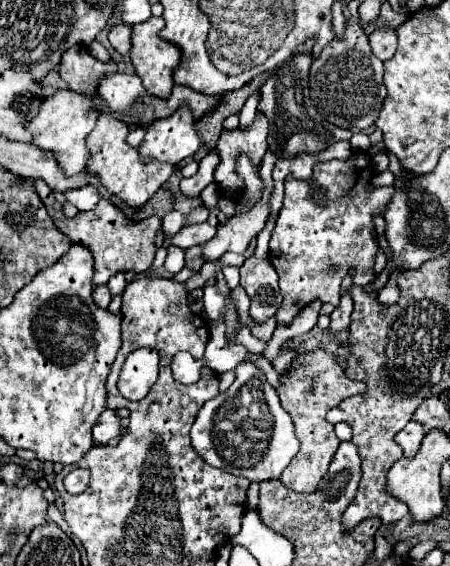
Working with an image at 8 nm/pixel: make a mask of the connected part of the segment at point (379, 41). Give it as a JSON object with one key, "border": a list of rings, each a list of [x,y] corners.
{"border":[[[379,27],[379,29],[375,29],[375,31],[369,35],[369,43],[371,43],[373,53],[375,53],[381,61],[391,59],[391,57],[395,55],[395,49],[397,49],[395,29],[393,29],[393,27]]]}

